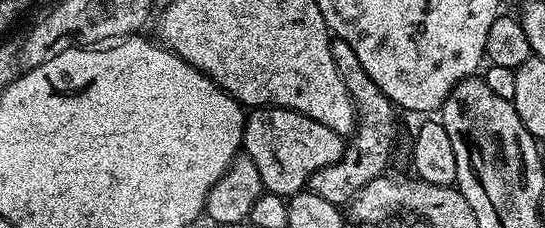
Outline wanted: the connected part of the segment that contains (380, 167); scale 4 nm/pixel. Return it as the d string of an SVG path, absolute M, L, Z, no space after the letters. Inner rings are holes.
M334 39L330 46L332 59L336 59L336 67L348 87L350 98L354 100L356 128L342 150L342 158L328 167L317 169L310 176L308 189L309 192L320 195L320 199L328 199L328 203L345 207L359 191L372 183L372 179L387 172L386 156L389 155L390 144L394 141L396 106L384 95L384 91L380 91L380 87L376 87L376 83L372 83L372 79L368 79L368 71L360 67L360 59L356 59L356 51L352 51L348 43Z

